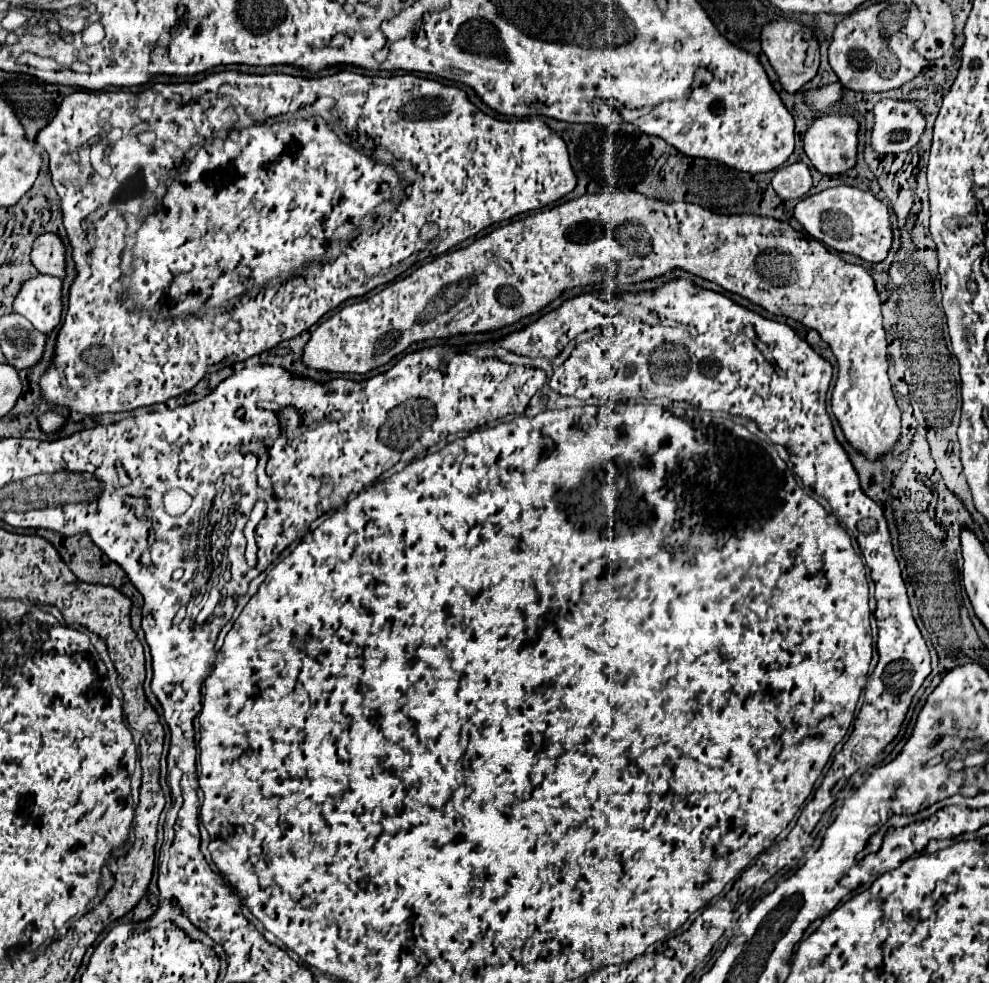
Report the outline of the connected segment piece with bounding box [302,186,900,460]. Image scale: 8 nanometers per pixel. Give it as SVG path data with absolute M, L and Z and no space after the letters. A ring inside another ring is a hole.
M852 186L828 188L820 194L804 198L794 208L794 218L804 226L812 240L796 232L788 222L766 216L716 214L700 204L662 202L646 198L638 192L604 192L584 194L582 198L540 210L524 220L492 230L488 236L474 240L470 246L446 252L432 262L420 266L408 278L388 284L382 292L368 300L350 304L324 320L304 346L302 364L318 372L366 374L388 364L408 346L430 338L452 338L460 334L498 332L522 318L540 312L562 292L576 286L600 284L604 276L614 276L618 270L630 274L630 282L646 282L668 274L670 270L686 270L720 288L738 294L764 310L794 318L796 322L816 330L830 344L838 358L840 372L832 392L832 412L854 450L866 460L878 460L890 454L900 440L900 408L892 394L886 360L886 332L882 328L880 298L872 276L862 268L844 262L826 246L838 252L850 252L866 262L882 262L892 248L892 224L888 206L872 192Z

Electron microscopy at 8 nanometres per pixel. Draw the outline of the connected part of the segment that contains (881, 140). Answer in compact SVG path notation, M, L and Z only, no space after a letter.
M884 98L874 106L872 148L876 152L908 152L926 130L924 114L904 100Z

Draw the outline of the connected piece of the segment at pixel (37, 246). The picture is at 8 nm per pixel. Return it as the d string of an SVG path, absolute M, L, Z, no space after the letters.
M42 234L32 246L32 264L42 274L66 276L66 246L56 234Z

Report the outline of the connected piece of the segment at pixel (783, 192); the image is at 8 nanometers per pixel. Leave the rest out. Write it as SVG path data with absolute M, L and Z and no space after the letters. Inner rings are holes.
M794 162L782 166L774 174L772 186L782 200L794 200L802 198L812 188L812 176L804 162Z

